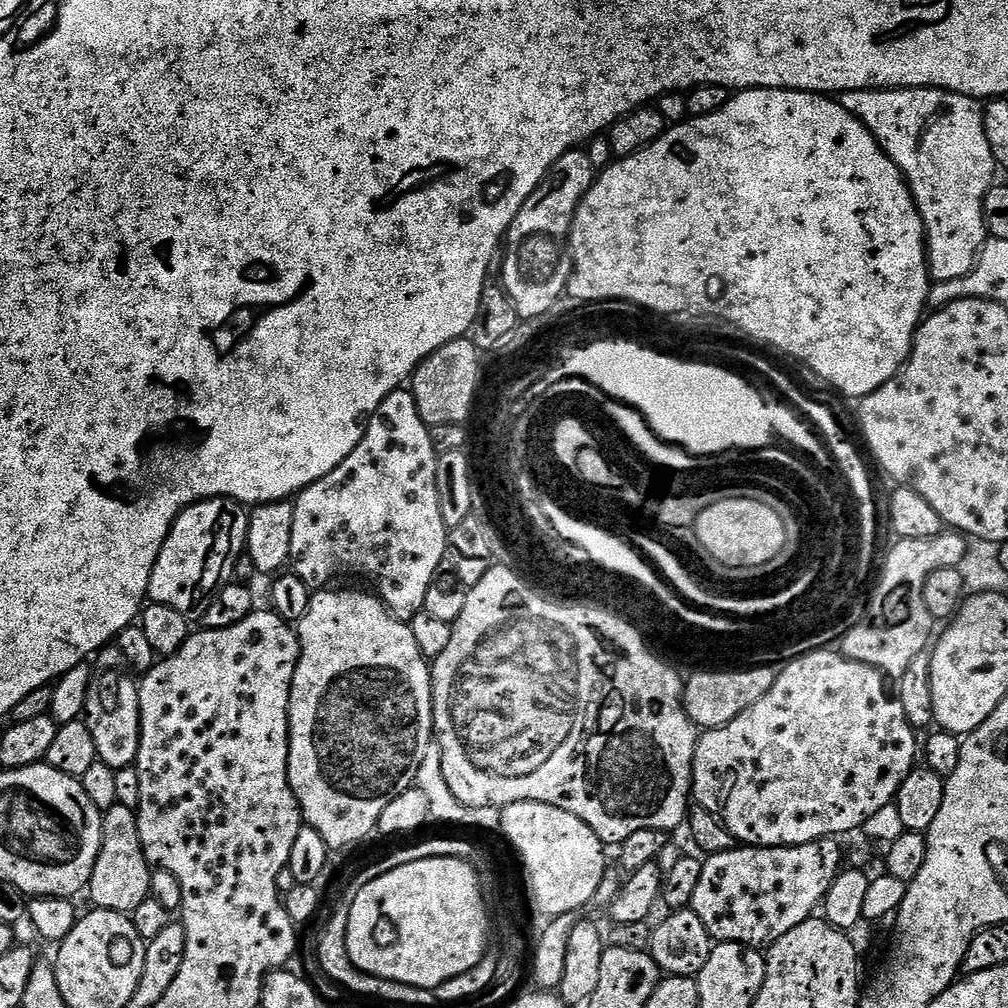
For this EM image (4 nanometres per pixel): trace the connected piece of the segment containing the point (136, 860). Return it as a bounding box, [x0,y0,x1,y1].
[86,803,153,914]

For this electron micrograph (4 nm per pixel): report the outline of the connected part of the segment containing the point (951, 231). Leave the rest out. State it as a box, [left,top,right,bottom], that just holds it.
[839,88,998,281]

